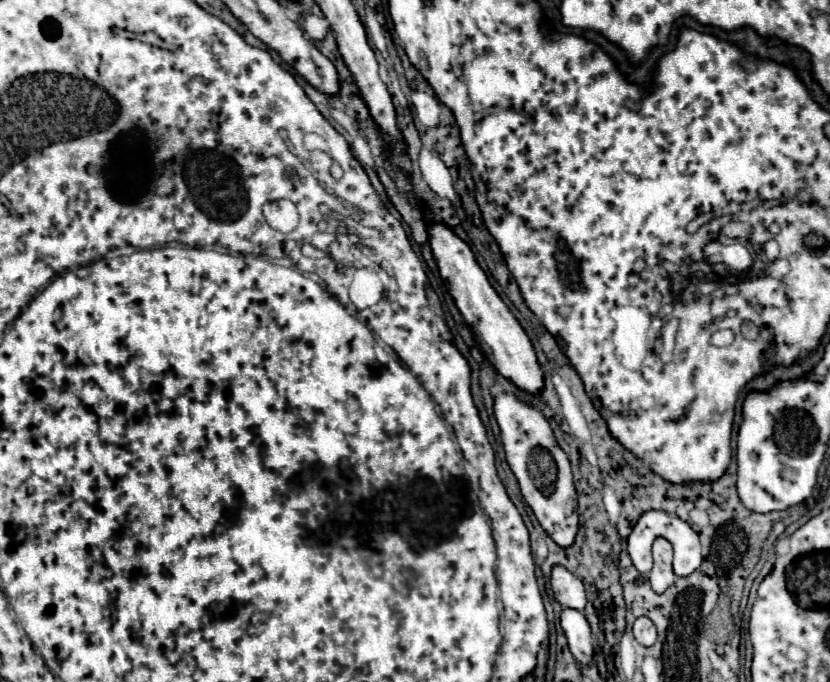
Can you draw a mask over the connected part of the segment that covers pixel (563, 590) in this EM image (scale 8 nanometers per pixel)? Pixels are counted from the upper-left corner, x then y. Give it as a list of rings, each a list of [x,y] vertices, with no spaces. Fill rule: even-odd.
[[[554,566],[552,570],[552,590],[554,590],[554,598],[558,600],[558,604],[562,608],[574,608],[574,610],[584,610],[586,606],[586,592],[582,582],[568,572],[562,566]]]

